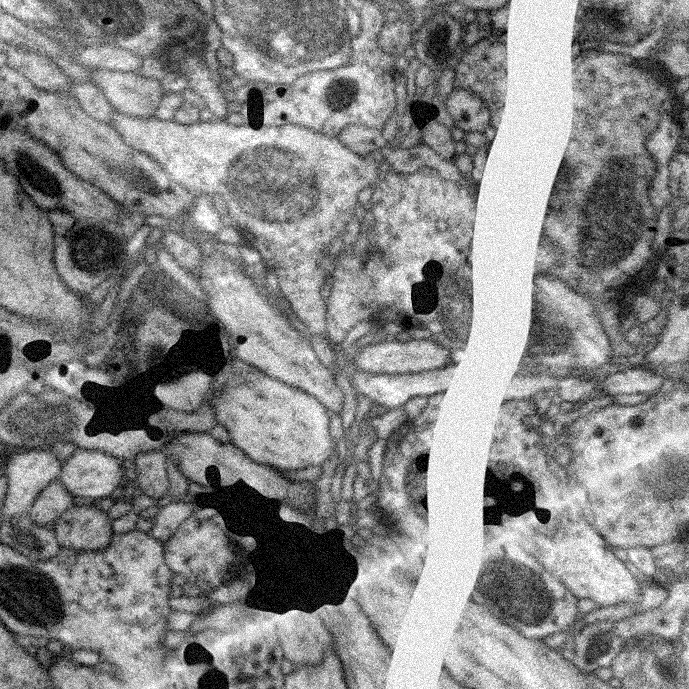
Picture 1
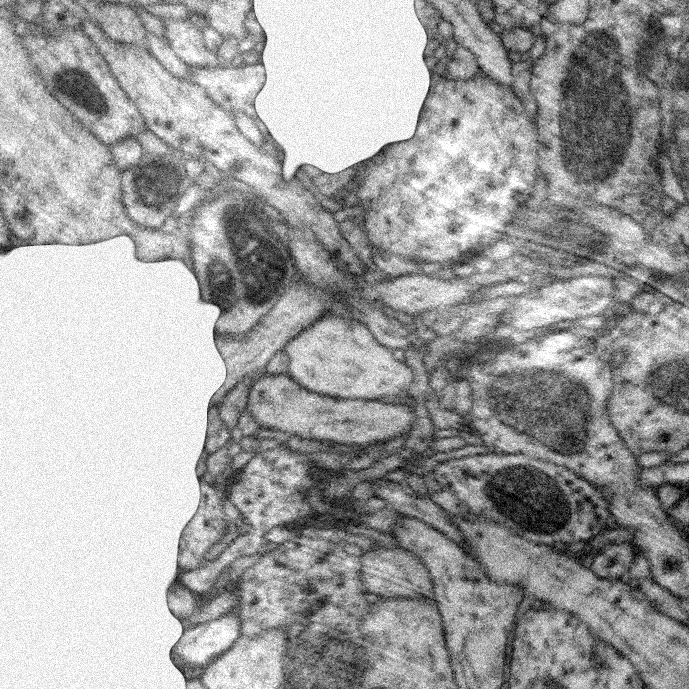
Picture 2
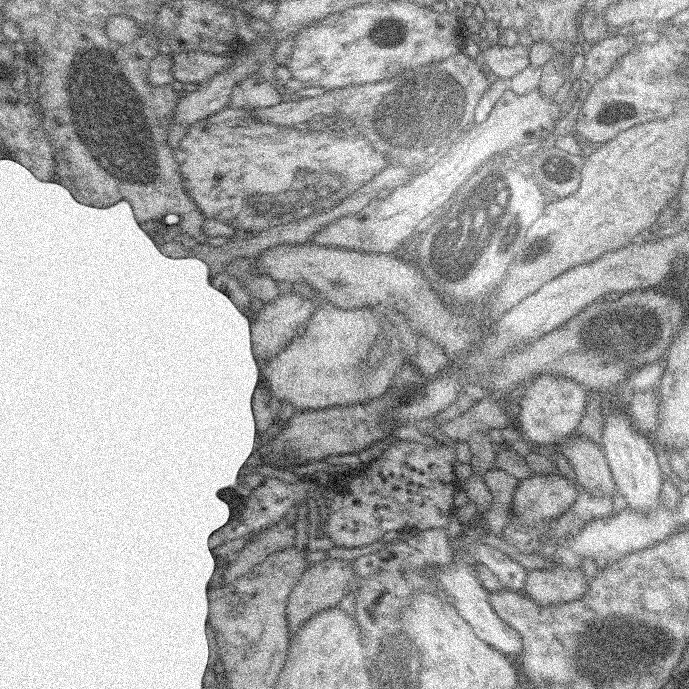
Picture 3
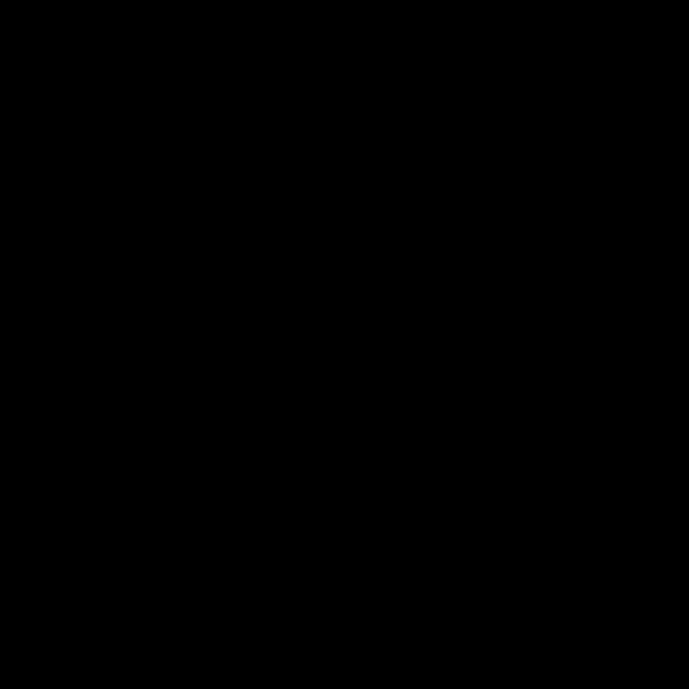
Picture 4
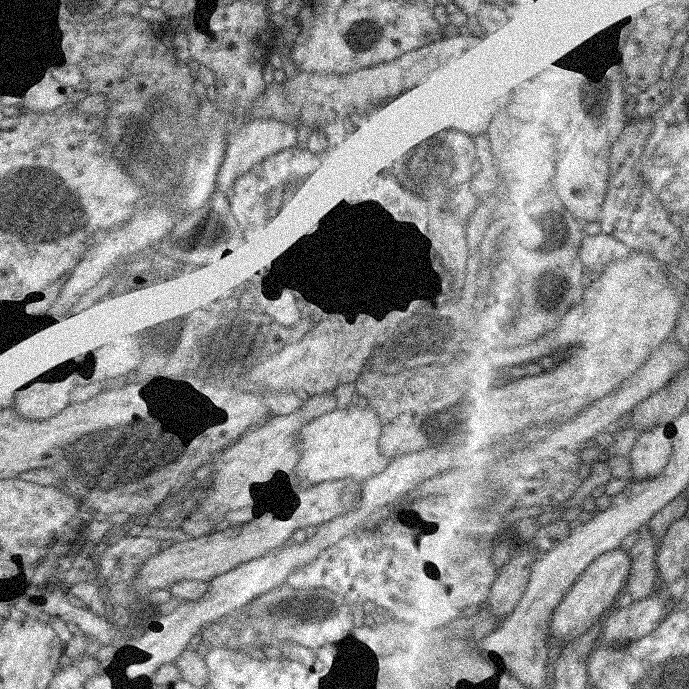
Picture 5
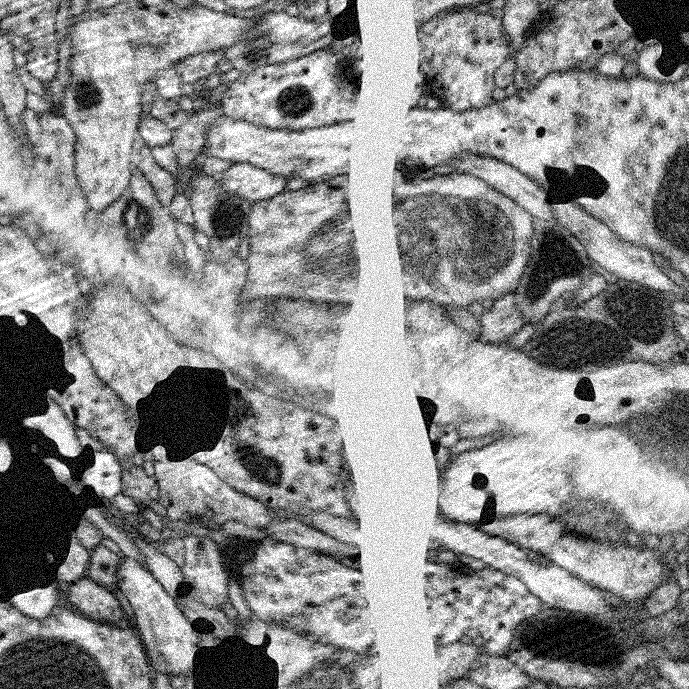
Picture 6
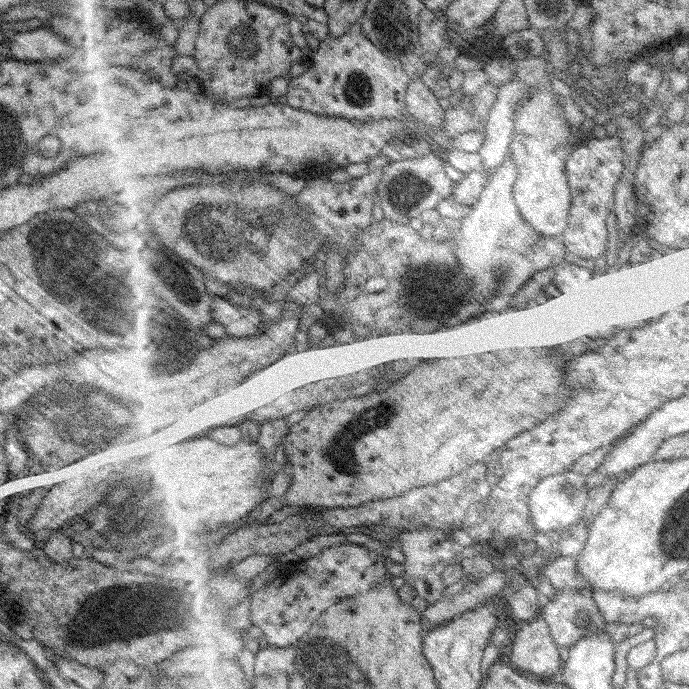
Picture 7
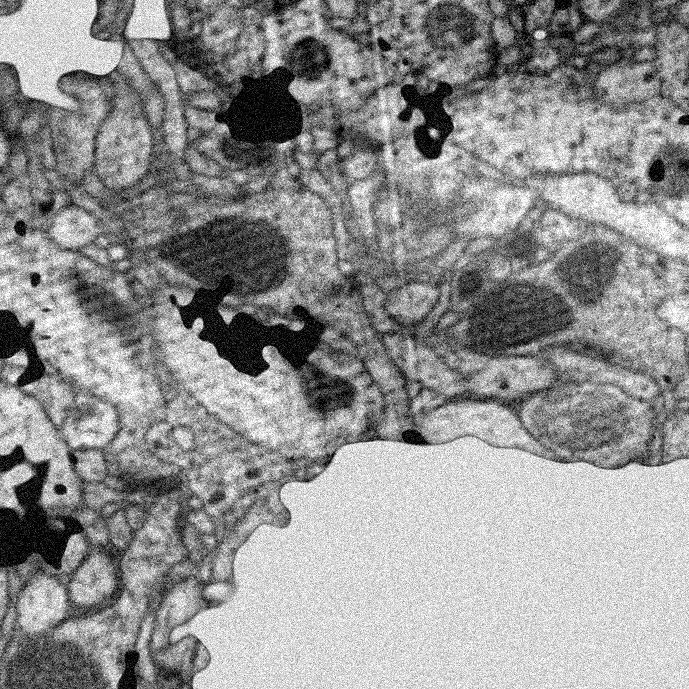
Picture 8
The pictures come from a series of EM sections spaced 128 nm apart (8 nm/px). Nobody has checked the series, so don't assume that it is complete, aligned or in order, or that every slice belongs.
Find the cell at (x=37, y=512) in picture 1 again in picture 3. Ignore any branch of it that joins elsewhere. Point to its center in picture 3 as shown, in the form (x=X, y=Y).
(x=592, y=473)

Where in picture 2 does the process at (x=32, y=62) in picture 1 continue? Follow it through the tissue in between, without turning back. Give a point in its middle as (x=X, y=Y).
(x=120, y=24)

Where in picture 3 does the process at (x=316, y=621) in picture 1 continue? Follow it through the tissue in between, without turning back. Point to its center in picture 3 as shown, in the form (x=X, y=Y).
(x=324, y=583)

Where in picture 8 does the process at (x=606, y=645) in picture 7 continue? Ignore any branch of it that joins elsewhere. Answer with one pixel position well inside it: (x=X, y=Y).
(x=41, y=604)

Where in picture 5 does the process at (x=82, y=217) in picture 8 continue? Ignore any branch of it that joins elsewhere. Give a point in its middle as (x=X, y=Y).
(x=597, y=250)

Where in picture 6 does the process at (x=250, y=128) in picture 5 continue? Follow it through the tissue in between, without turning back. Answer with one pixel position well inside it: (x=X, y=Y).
(x=503, y=178)

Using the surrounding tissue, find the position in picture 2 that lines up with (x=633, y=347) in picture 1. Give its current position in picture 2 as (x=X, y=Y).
(x=677, y=245)

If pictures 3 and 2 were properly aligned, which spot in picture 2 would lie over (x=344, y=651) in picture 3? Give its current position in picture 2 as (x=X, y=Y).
(x=389, y=654)

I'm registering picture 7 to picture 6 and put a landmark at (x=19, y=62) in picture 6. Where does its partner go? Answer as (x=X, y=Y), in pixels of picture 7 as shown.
(x=630, y=94)

